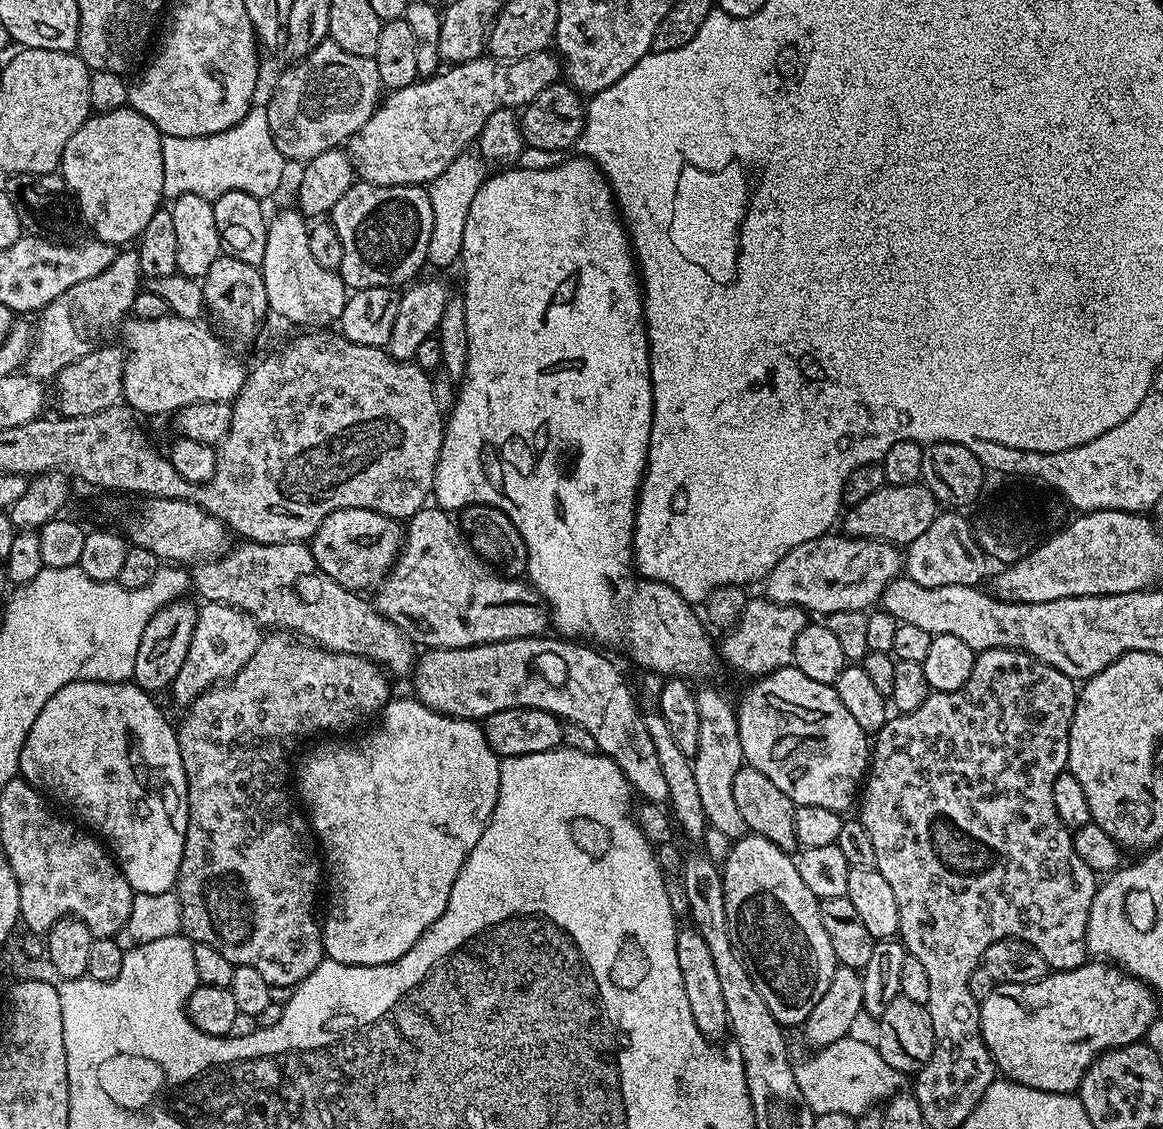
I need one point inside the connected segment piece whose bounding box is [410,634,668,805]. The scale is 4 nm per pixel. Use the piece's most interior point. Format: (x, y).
(570, 681)

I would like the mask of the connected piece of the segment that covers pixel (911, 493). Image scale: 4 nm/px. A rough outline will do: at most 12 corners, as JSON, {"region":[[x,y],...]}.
{"region":[[922,482],[885,484],[843,513],[860,540],[907,546],[937,515]]}

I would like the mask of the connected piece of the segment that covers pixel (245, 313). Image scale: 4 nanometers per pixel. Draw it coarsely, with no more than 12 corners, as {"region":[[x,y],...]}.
{"region":[[221,255],[202,278],[205,309],[240,340],[269,315],[259,267]]}

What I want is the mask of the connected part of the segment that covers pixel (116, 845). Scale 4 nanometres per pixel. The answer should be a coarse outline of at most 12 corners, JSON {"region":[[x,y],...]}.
{"region":[[135,682],[62,686],[19,775],[133,893],[176,887],[188,783]]}

